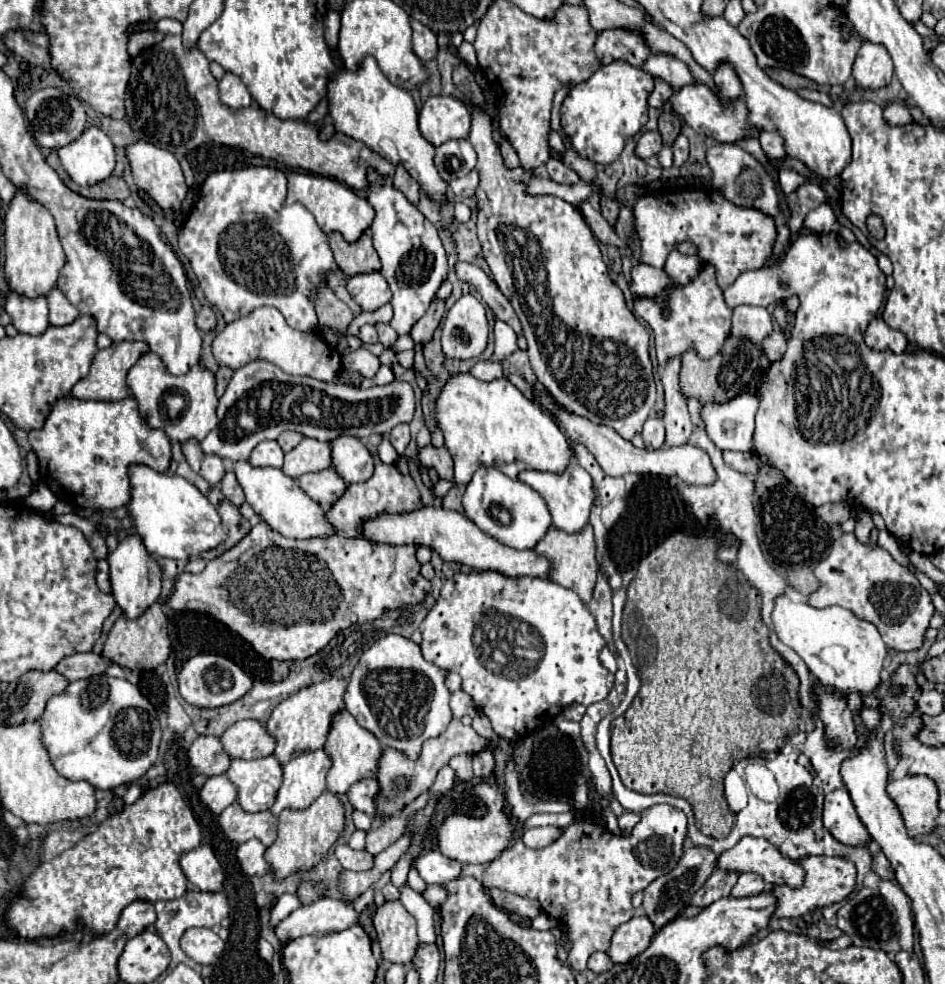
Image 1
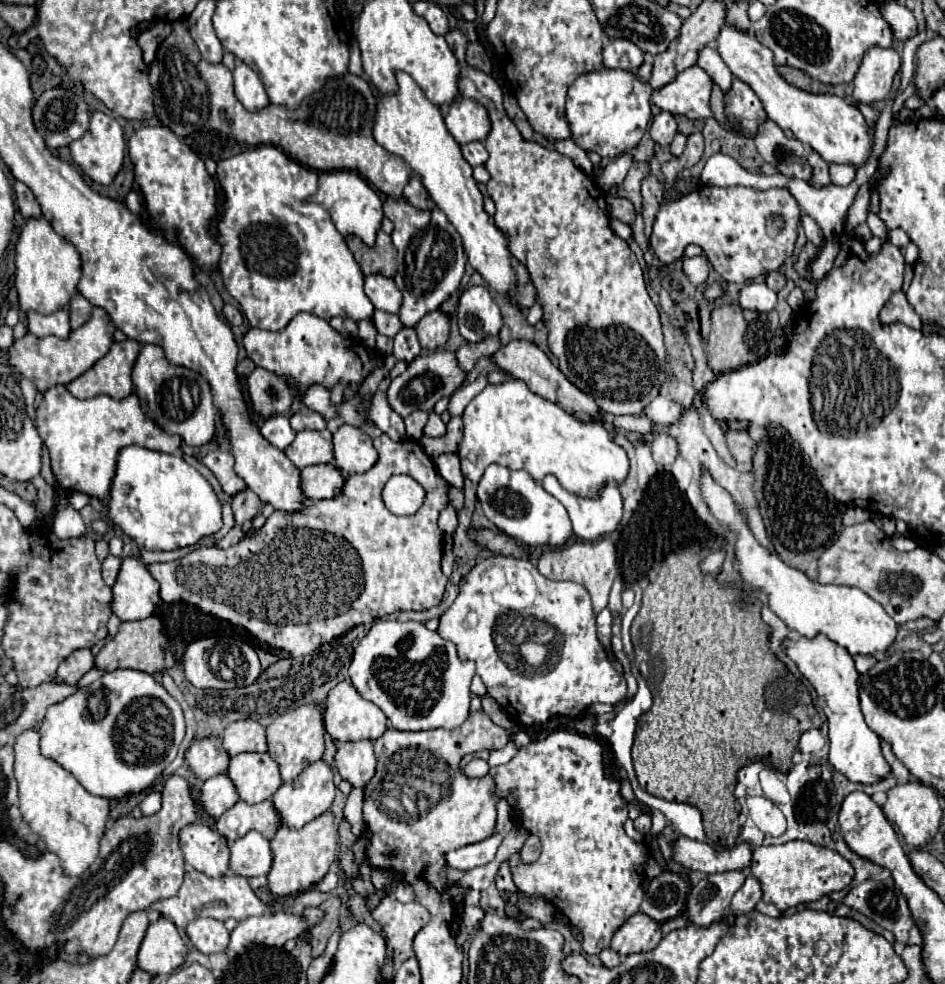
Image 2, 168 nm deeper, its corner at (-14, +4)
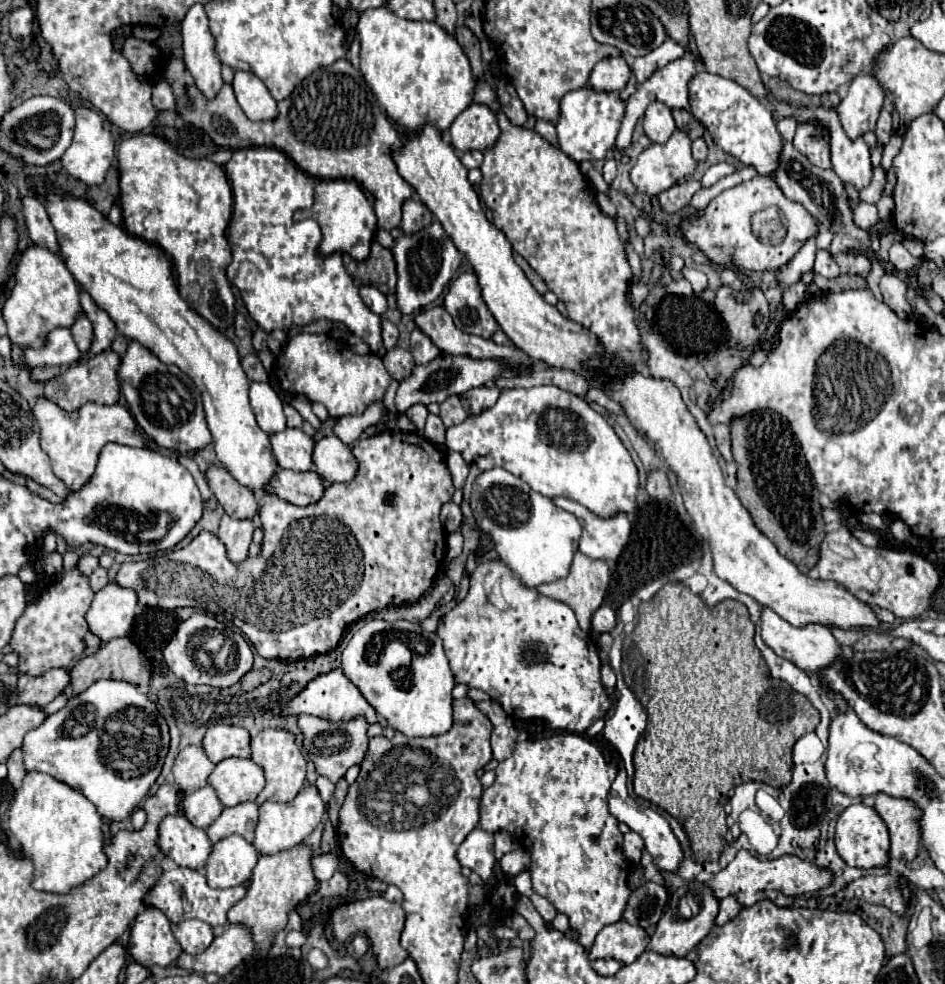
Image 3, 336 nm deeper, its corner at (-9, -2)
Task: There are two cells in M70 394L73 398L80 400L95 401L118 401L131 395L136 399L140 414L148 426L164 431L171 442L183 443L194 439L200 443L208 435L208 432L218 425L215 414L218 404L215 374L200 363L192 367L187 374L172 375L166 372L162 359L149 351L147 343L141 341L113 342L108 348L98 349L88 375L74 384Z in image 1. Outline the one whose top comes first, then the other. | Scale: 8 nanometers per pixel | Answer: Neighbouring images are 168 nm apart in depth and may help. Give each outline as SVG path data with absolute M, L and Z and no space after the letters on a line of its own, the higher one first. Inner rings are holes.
M113 342L108 348L98 349L90 366L88 375L78 380L70 394L73 398L80 400L95 401L118 401L131 395L128 389L127 374L128 370L136 364L136 361L149 351L149 346L145 342Z
M146 351L128 370L127 384L148 426L164 431L171 442L183 443L194 439L200 443L218 425L215 374L202 363L192 367L187 374L172 375L166 372L157 354Z

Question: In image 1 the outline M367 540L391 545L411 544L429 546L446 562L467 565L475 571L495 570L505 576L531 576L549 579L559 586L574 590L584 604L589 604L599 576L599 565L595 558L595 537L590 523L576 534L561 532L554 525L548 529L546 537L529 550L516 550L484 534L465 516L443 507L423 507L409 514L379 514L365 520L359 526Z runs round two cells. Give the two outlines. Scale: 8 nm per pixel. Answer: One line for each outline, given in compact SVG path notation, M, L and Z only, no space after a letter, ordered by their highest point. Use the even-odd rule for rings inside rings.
M423 507L409 514L379 514L376 518L365 520L359 526L367 540L391 545L411 544L429 546L446 562L467 565L475 571L495 570L505 576L531 576L548 579L550 562L534 549L516 550L484 534L465 516L443 507Z
M590 523L583 530L576 534L566 534L561 532L554 525L548 529L546 537L533 548L536 554L542 555L550 562L548 579L556 582L559 586L574 590L575 594L582 599L584 604L589 604L593 590L596 585L597 576L599 576L599 565L595 558L595 537Z

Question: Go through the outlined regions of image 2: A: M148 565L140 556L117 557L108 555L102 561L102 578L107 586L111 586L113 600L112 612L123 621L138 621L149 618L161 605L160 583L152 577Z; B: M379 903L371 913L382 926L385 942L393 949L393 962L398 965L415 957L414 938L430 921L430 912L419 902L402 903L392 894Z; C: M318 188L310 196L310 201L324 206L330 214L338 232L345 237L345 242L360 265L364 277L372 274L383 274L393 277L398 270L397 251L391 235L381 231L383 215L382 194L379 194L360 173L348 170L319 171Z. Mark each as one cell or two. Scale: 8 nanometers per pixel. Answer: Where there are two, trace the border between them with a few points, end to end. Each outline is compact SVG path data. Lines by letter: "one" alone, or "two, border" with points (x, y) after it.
A: two, border (122, 558), (119, 572), (113, 586)
B: one
C: two, border (380, 231), (375, 235), (375, 239), (370, 246), (355, 235), (348, 234), (345, 237)

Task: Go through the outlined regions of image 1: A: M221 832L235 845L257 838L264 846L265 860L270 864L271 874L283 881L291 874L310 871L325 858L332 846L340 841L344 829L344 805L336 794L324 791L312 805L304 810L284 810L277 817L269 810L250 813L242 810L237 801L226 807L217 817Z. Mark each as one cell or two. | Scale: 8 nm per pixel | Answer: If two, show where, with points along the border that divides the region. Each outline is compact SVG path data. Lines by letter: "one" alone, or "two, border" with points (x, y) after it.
A: two, border (278, 817), (276, 837), (266, 847)

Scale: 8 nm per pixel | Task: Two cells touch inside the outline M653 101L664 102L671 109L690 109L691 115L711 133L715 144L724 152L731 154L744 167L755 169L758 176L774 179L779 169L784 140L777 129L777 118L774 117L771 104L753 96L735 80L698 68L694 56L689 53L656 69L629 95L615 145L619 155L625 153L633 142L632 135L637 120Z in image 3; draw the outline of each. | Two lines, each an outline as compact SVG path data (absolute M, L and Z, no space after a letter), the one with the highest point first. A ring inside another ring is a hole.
M687 53L677 58L677 60L672 60L669 64L663 65L663 68L656 69L651 76L647 77L647 80L638 84L635 92L632 92L631 95L629 95L629 99L626 100L625 116L623 117L615 145L619 155L625 153L627 147L633 142L632 135L637 120L644 115L647 106L649 106L651 102L664 102L671 109L689 109L688 83L690 78L692 78L699 69L700 68L695 65L694 56Z
M703 69L690 78L688 92L691 115L711 133L715 144L739 160L744 167L755 169L758 176L773 180L779 169L784 140L777 129L777 118L774 117L771 104L753 96L735 80Z

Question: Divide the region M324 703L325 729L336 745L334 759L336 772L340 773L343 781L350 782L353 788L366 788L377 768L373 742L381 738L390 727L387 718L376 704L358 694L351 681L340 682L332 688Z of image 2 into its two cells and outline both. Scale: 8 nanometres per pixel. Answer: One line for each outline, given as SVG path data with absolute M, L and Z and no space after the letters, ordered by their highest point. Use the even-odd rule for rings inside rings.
M351 681L340 682L332 688L324 703L325 729L335 745L347 745L358 741L373 743L381 738L390 727L384 712L373 702L362 698Z
M358 741L347 745L336 745L335 749L335 768L337 769L336 772L339 772L339 775L342 776L343 781L350 782L353 788L366 788L377 768L377 758L373 750L373 743L371 741Z

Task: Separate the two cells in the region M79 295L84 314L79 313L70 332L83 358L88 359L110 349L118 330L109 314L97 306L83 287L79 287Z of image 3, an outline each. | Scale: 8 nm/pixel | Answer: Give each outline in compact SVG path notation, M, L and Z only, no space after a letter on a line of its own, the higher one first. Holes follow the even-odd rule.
M79 287L79 295L82 311L92 322L94 332L93 343L86 357L88 359L110 349L114 338L118 336L118 330L109 314L97 306L97 303L93 301L91 295L83 287Z
M79 313L79 317L76 318L75 323L71 325L70 332L83 358L86 358L94 338L92 322L87 318L87 315Z

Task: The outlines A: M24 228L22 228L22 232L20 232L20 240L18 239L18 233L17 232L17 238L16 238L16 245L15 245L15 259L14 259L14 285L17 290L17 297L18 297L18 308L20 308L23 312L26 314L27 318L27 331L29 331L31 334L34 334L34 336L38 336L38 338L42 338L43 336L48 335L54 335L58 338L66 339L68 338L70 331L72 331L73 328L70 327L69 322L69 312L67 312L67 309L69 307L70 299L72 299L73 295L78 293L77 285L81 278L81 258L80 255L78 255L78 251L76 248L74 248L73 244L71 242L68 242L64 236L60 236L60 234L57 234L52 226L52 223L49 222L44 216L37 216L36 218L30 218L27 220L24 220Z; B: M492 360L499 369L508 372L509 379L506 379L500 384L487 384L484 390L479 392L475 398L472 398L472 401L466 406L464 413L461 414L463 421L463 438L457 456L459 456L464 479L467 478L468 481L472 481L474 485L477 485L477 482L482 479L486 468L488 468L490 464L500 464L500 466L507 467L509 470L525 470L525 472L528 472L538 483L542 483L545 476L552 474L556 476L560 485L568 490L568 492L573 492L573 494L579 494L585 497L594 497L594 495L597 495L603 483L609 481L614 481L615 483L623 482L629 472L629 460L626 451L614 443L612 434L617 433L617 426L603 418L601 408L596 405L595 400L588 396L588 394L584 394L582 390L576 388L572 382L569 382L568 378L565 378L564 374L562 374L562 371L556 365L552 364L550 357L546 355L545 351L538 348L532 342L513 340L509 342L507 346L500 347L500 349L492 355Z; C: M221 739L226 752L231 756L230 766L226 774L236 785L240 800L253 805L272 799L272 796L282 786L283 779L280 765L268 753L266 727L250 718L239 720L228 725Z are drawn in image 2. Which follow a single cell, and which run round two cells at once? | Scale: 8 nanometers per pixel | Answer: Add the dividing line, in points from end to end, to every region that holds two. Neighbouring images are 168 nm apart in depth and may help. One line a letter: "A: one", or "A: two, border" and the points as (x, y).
A: two, border (66, 309), (56, 309), (47, 314), (34, 310), (28, 310), (25, 313)
B: two, border (509, 377), (520, 379), (534, 393), (556, 403), (579, 421), (599, 421), (611, 434)
C: two, border (267, 753), (244, 751), (231, 757)

